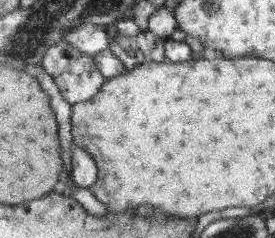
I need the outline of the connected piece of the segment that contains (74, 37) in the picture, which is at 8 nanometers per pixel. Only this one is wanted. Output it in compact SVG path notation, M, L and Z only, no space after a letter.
M83 22L77 28L66 33L63 41L69 42L73 47L91 55L93 58L110 49L109 34L102 25Z

